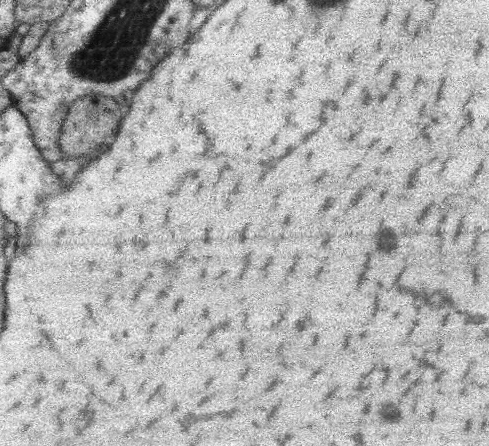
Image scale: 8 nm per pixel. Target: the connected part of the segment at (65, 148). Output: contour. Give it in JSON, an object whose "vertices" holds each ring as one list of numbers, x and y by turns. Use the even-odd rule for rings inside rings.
{"vertices":[[90,94,78,98,70,105,60,138,60,149,64,152,65,158,79,158,79,156,85,156,86,159,93,158,106,141,113,142,111,138,117,136,115,132,118,132,123,119,121,104,112,96]]}

